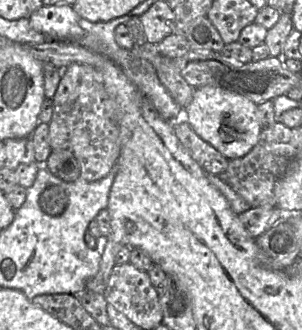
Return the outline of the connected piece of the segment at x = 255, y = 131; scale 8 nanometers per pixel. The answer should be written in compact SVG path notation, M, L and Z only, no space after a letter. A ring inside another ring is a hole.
M203 86L195 88L191 103L183 108L184 120L195 133L228 160L245 156L258 142L263 128L258 105L231 91Z

